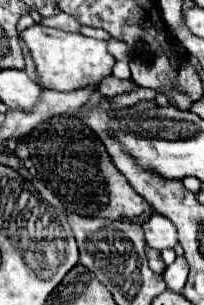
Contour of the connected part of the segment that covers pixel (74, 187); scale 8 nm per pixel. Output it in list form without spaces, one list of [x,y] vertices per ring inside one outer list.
[[[58,115],[42,123],[26,137],[26,145],[42,183],[64,203],[70,213],[134,223],[144,223],[154,213],[152,205],[138,195],[114,167],[96,133],[74,115]]]

